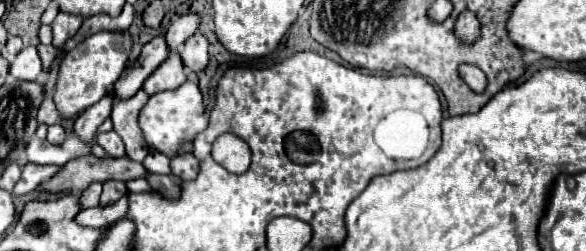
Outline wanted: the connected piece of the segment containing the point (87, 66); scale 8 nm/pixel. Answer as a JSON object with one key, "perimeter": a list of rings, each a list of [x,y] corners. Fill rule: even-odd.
{"perimeter":[[[97,32],[91,38],[77,44],[71,52],[67,52],[67,56],[61,62],[55,92],[53,92],[53,102],[59,110],[59,116],[63,120],[75,118],[79,112],[99,102],[107,94],[107,90],[113,88],[113,84],[125,70],[129,50],[131,50],[131,38],[127,34]]]}

